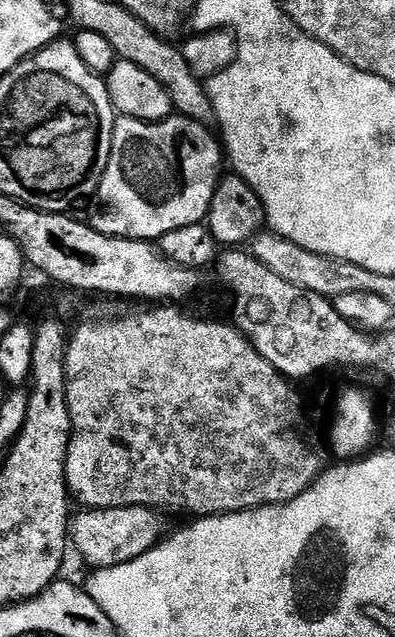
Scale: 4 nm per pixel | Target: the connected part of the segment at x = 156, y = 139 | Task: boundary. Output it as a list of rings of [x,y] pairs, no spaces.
[[[169,116],[162,122],[117,117],[110,164],[98,191],[104,211],[90,218],[91,226],[115,238],[159,240],[166,232],[201,225],[222,177],[222,142],[208,129],[205,123],[183,116]]]

